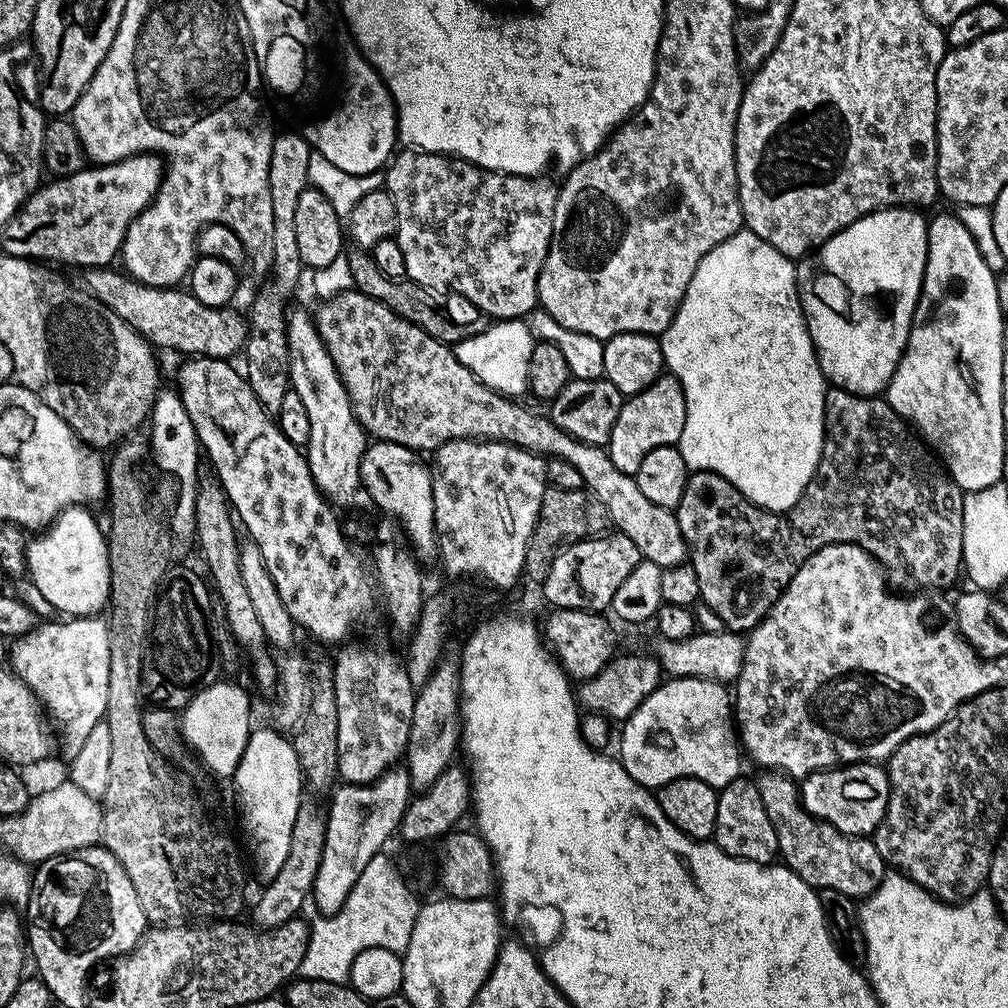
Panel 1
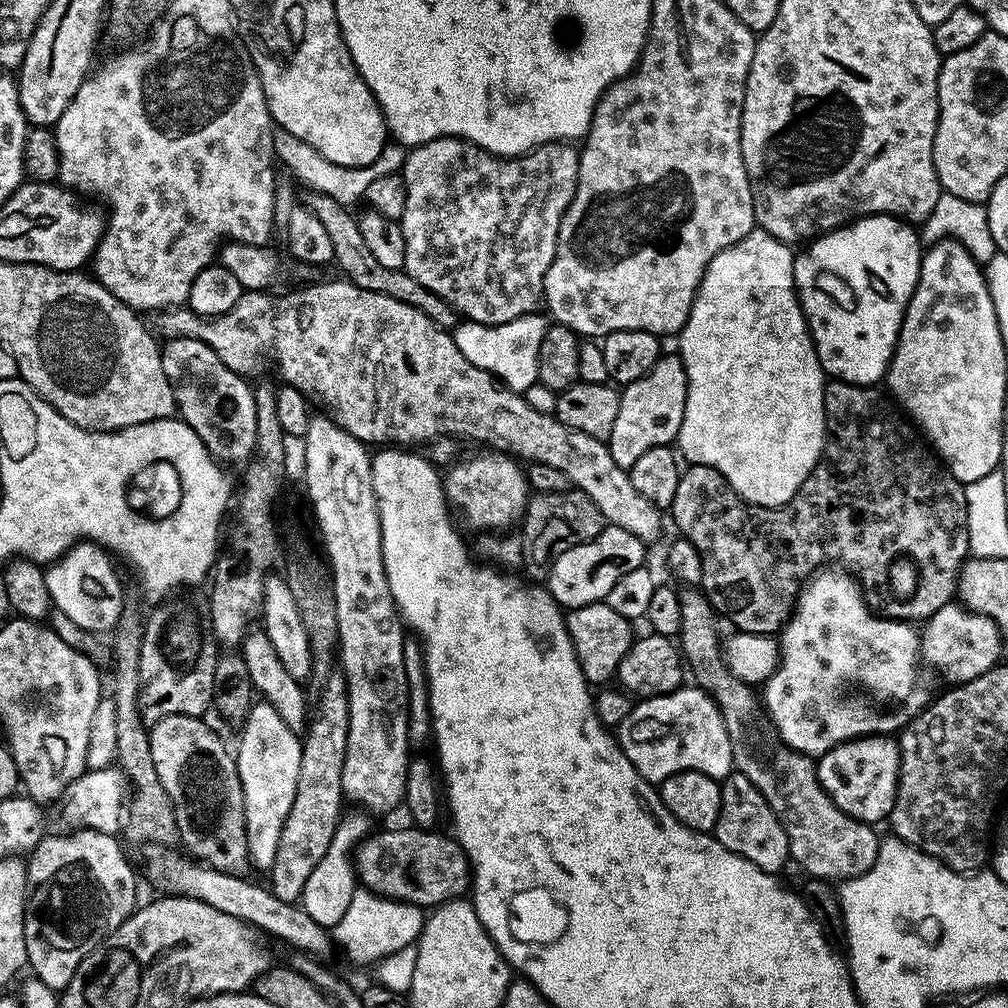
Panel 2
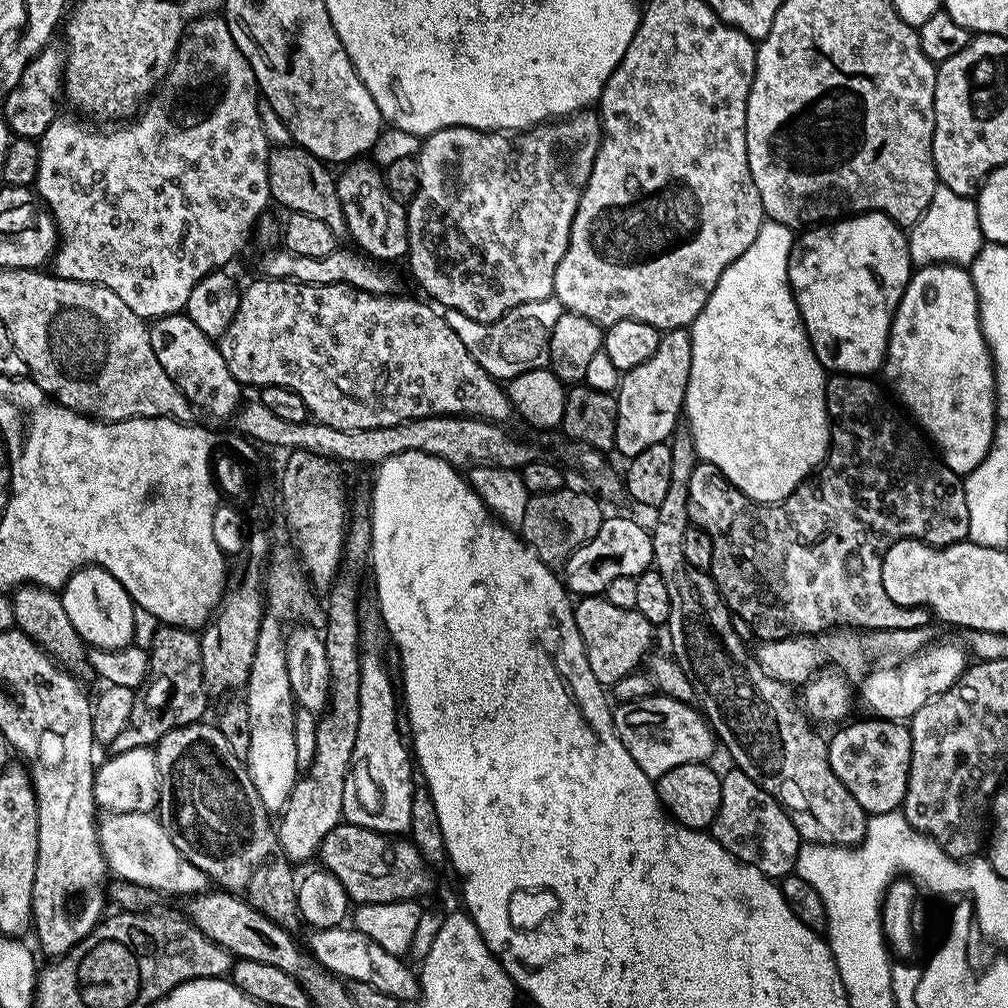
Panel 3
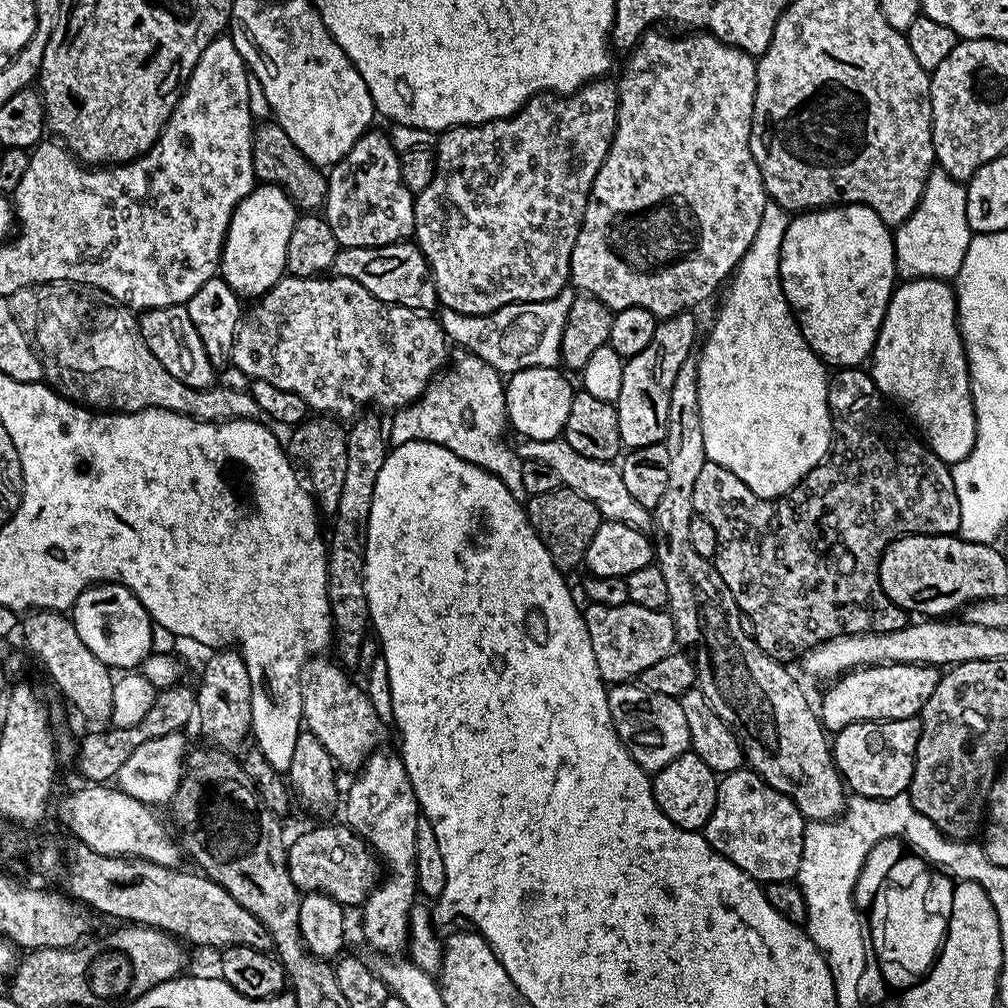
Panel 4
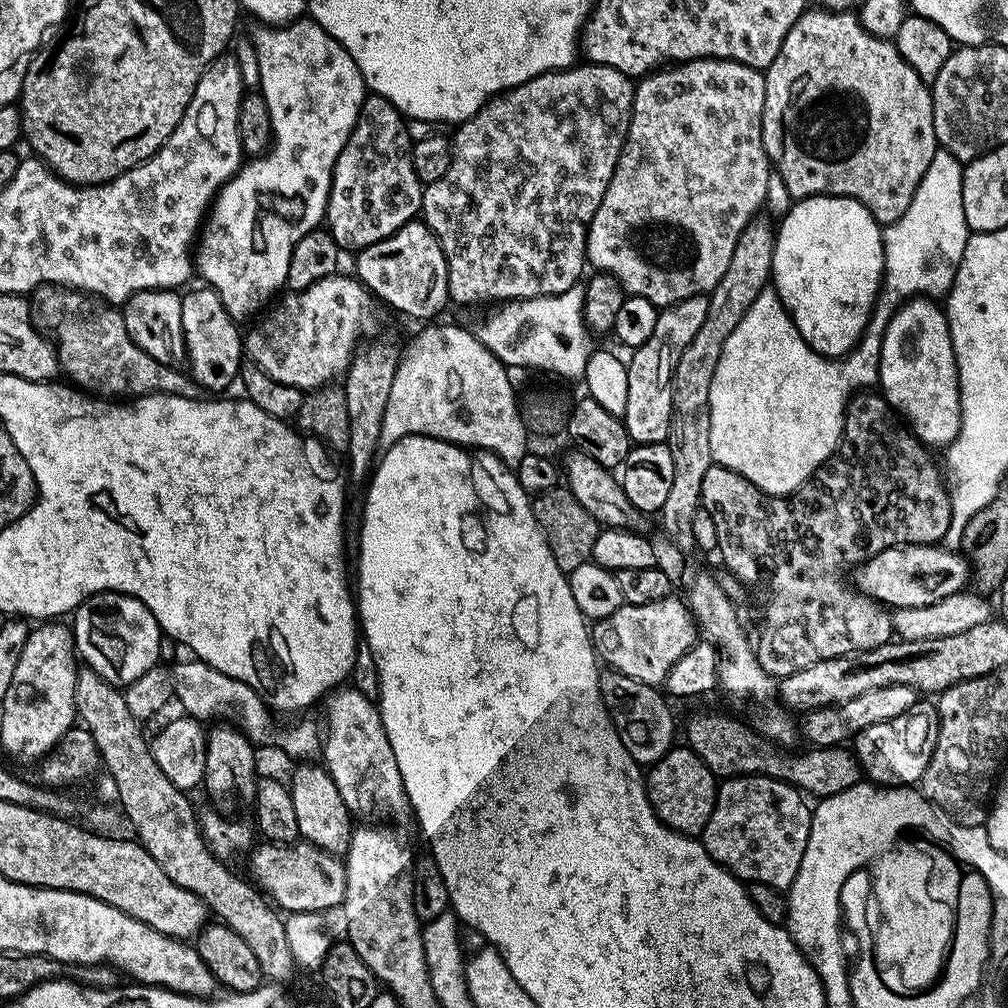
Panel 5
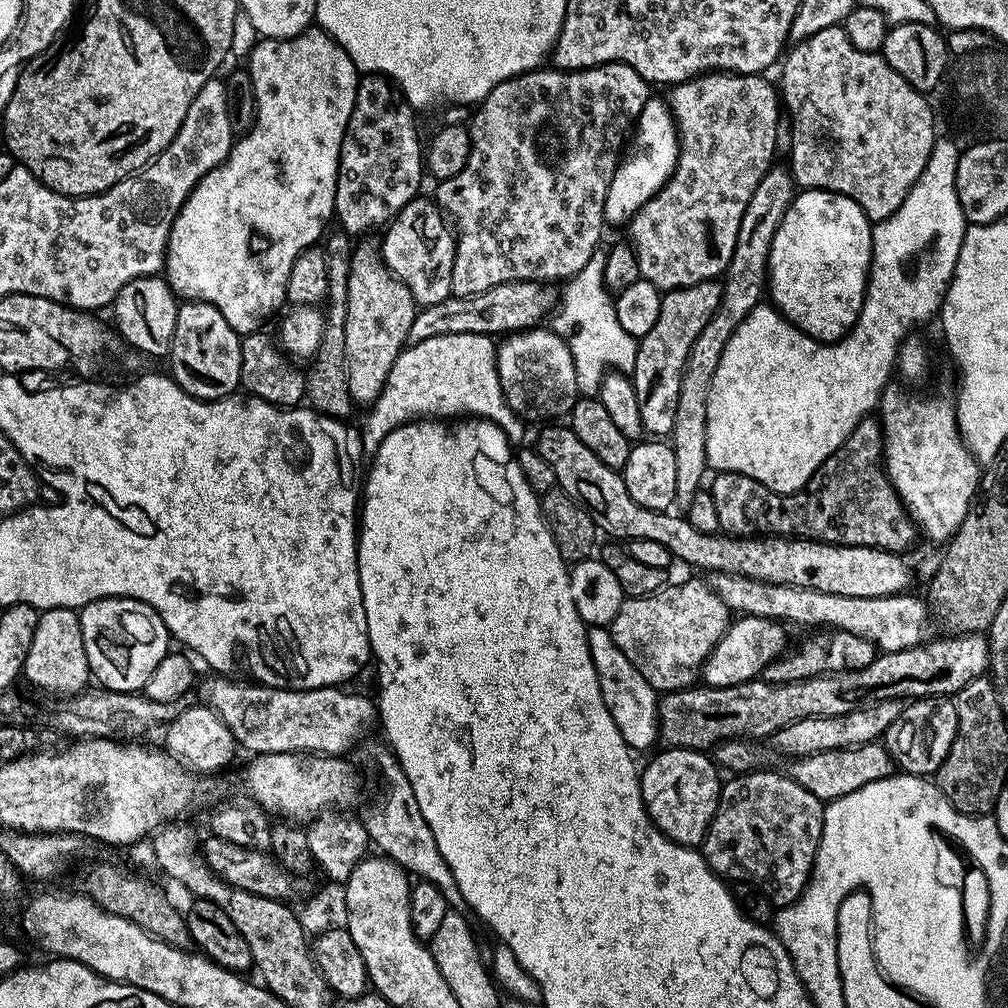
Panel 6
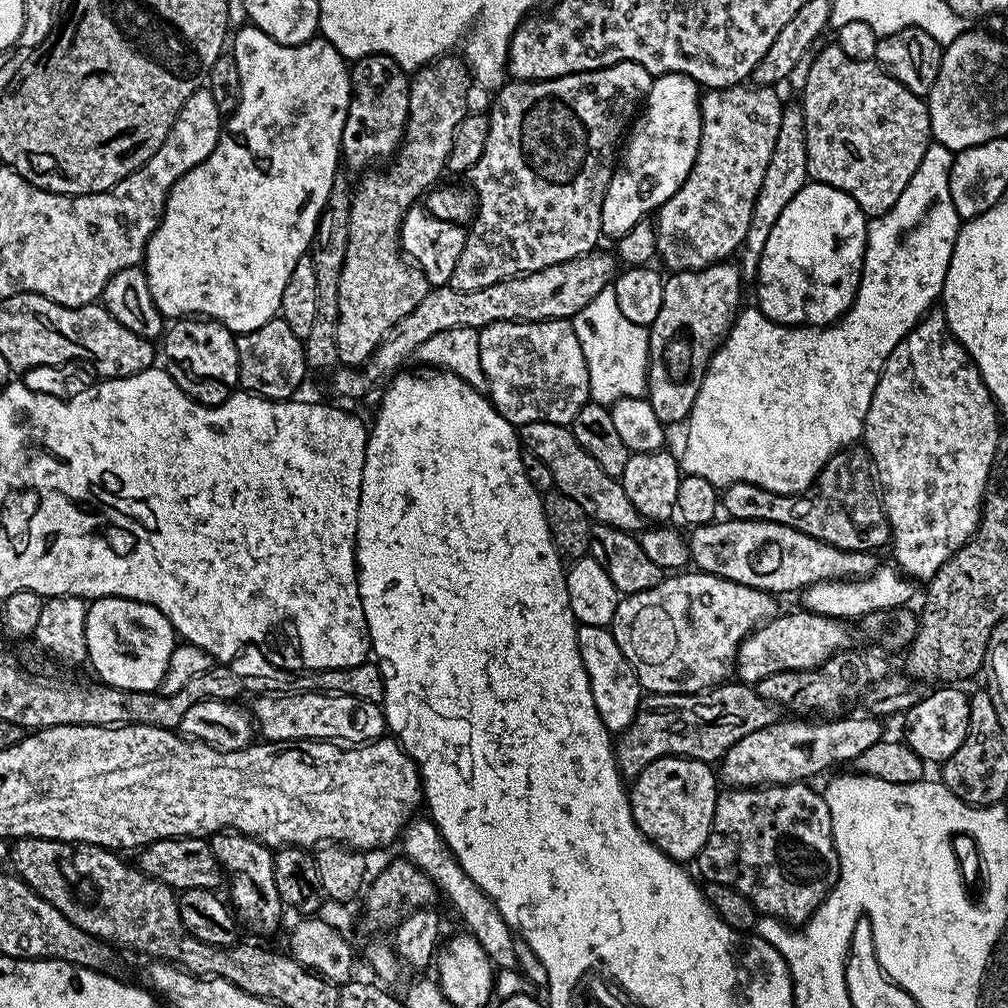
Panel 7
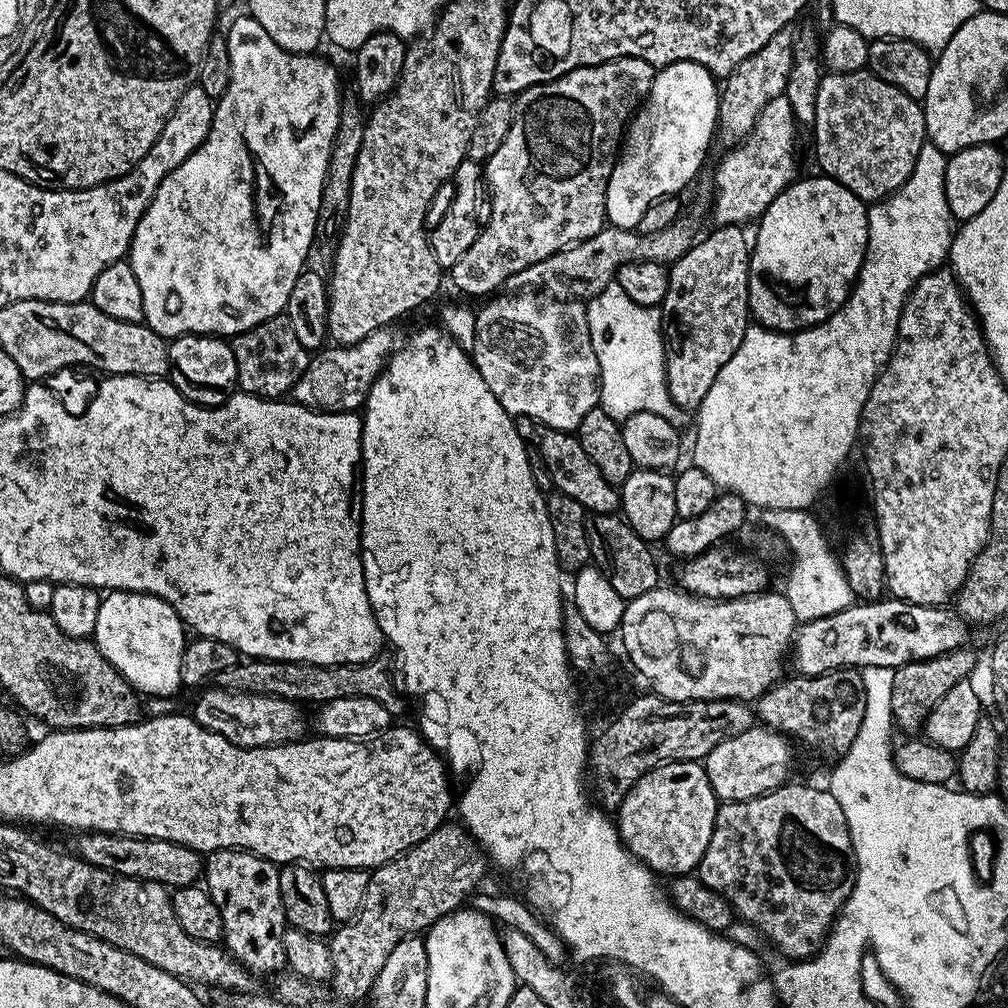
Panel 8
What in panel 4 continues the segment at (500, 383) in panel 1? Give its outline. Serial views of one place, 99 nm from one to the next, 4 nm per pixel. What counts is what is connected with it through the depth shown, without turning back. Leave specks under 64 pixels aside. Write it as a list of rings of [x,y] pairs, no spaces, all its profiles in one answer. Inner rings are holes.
[[[567,295],[555,296],[552,300],[540,302],[504,302],[493,312],[481,311],[475,316],[464,314],[458,310],[447,310],[446,323],[443,325],[444,335],[453,345],[476,355],[490,366],[497,369],[501,374],[511,374],[524,367],[552,367],[561,363],[560,358],[560,335],[564,333],[564,319],[568,317],[568,305],[570,303]]]

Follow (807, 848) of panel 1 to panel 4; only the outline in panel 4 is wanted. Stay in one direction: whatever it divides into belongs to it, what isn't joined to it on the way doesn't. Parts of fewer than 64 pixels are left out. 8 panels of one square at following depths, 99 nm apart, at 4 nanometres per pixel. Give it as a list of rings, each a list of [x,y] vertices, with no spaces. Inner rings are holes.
[[[689,358],[682,362],[678,378],[670,390],[670,414],[668,415],[668,434],[666,437],[670,454],[670,470],[666,478],[666,491],[662,493],[662,502],[654,509],[654,562],[666,578],[668,595],[667,611],[676,627],[676,639],[690,653],[692,664],[696,668],[695,687],[706,698],[706,702],[730,726],[730,730],[740,740],[747,767],[760,776],[774,790],[786,794],[798,806],[805,821],[834,820],[846,807],[846,785],[840,779],[840,772],[832,761],[830,736],[820,718],[817,709],[808,701],[800,684],[783,668],[781,661],[774,656],[767,656],[756,645],[742,619],[740,607],[734,602],[734,595],[726,590],[726,582],[718,574],[712,560],[702,558],[694,546],[690,546],[690,522],[693,518],[691,498],[694,495],[694,482],[704,463],[709,458],[706,446],[702,442],[702,422],[698,406],[698,370],[696,360]]]

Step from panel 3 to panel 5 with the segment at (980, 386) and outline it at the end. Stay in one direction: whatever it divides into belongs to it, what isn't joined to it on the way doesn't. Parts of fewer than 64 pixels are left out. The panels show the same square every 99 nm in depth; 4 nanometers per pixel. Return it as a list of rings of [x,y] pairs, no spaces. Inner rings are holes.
[[[913,298],[904,301],[892,315],[880,347],[878,388],[892,411],[907,421],[921,443],[933,449],[944,450],[955,442],[956,435],[960,432],[960,379],[948,329],[948,318],[945,309],[936,304],[939,303],[932,298]]]

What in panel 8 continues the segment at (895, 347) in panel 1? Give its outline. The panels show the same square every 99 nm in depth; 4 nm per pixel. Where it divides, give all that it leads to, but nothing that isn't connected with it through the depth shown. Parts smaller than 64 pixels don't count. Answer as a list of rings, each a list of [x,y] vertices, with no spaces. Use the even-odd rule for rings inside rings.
[[[815,174],[809,180],[797,179],[788,187],[781,190],[768,204],[768,209],[758,217],[756,228],[756,240],[751,241],[750,255],[748,258],[748,310],[751,319],[764,328],[771,328],[774,332],[798,332],[802,328],[811,328],[813,324],[821,324],[830,314],[834,314],[844,301],[856,283],[856,275],[864,261],[864,251],[868,248],[868,208],[865,201],[857,196],[846,186],[842,186],[837,180],[832,180],[823,174]]]

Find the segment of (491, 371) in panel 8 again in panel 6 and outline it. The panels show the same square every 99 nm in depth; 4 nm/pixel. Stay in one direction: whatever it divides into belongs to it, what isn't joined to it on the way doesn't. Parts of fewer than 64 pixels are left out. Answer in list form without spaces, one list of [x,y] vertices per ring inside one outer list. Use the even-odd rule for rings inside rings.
[[[544,326],[514,332],[501,340],[496,349],[498,378],[511,411],[528,420],[544,420],[540,422],[567,417],[578,399],[578,389],[577,357],[572,356],[566,340]]]

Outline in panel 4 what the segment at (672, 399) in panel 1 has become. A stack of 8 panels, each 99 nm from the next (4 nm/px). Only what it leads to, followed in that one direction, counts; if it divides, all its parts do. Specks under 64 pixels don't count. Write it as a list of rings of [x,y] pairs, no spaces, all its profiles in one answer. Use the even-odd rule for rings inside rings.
[[[685,310],[676,316],[663,317],[657,323],[650,344],[638,354],[623,361],[621,393],[614,401],[618,414],[618,434],[621,445],[631,450],[661,443],[668,434],[670,390],[684,360],[689,359],[692,342],[698,335],[696,318]]]

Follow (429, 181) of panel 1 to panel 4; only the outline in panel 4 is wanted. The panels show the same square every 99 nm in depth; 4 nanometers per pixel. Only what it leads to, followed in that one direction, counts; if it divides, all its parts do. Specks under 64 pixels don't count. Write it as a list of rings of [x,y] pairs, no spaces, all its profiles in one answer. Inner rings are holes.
[[[597,78],[582,85],[577,92],[557,94],[547,90],[539,94],[529,95],[528,100],[513,116],[500,120],[488,120],[485,124],[461,124],[454,128],[446,128],[439,133],[434,144],[436,153],[436,177],[426,186],[426,190],[418,193],[421,205],[436,204],[433,212],[416,213],[414,243],[419,246],[420,253],[428,263],[432,281],[436,283],[436,299],[447,310],[458,310],[471,316],[477,315],[487,300],[492,302],[543,302],[561,295],[569,283],[568,263],[572,257],[572,243],[576,240],[576,231],[580,229],[580,219],[584,216],[584,208],[588,205],[588,191],[592,188],[594,178],[606,158],[612,145],[612,135],[616,129],[616,93],[617,85],[608,78]]]

